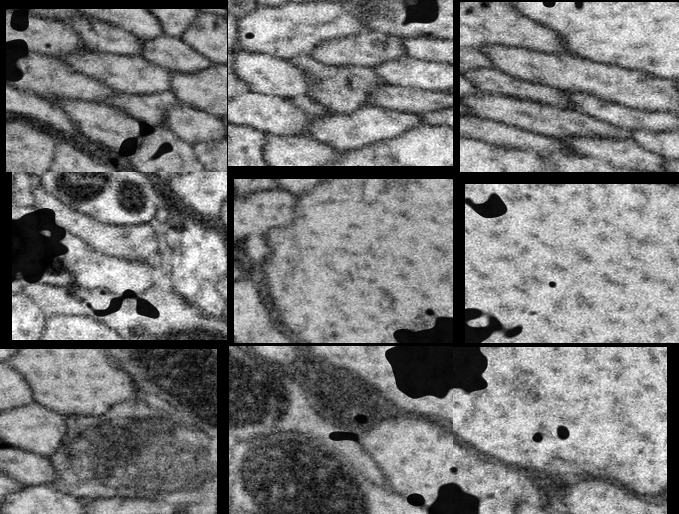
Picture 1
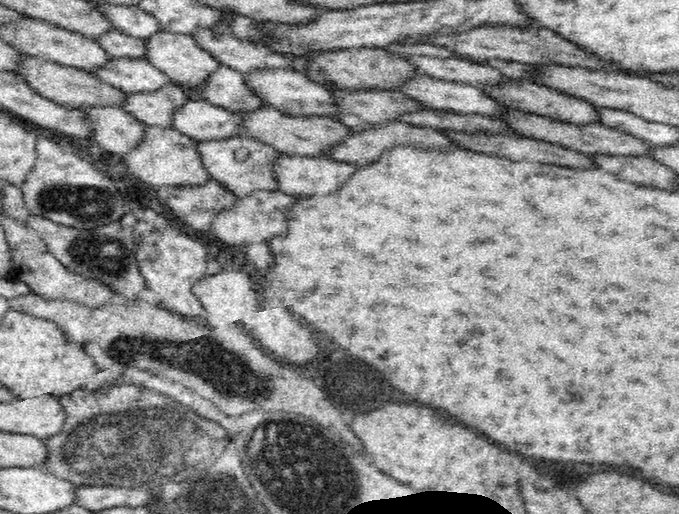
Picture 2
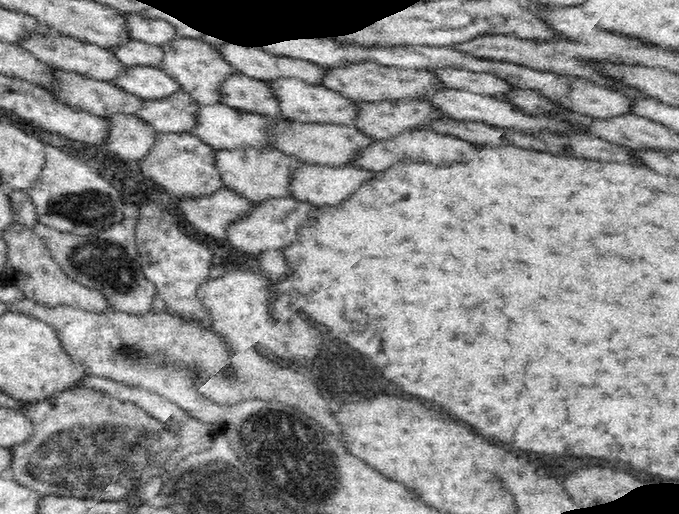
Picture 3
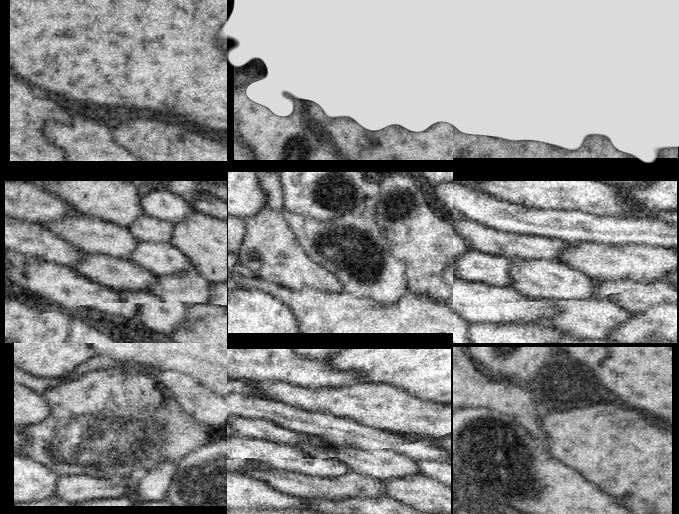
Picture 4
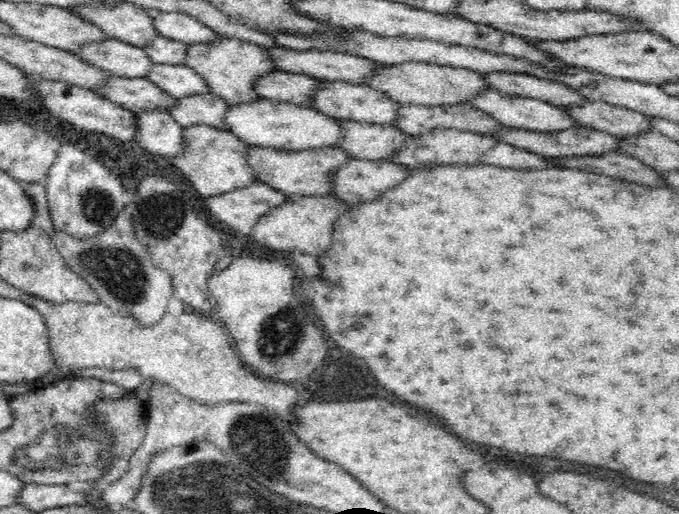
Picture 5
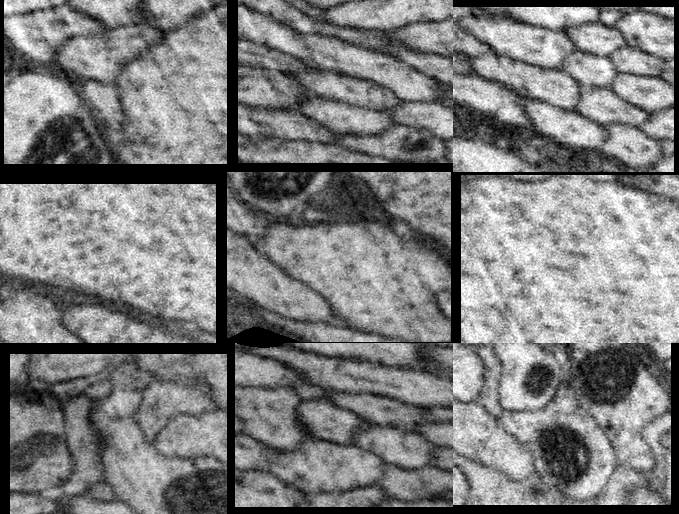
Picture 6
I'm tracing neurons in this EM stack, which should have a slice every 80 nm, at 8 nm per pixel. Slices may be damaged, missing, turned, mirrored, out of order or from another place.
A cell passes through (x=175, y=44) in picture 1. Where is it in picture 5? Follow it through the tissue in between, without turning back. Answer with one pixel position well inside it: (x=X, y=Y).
(x=228, y=66)

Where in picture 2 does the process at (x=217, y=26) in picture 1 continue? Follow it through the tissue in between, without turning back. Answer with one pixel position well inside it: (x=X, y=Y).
(x=231, y=51)

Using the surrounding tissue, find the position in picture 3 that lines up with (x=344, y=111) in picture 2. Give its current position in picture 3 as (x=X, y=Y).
(x=349, y=115)

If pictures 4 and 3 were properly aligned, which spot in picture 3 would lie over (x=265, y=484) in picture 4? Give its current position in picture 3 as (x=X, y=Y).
(x=476, y=144)

